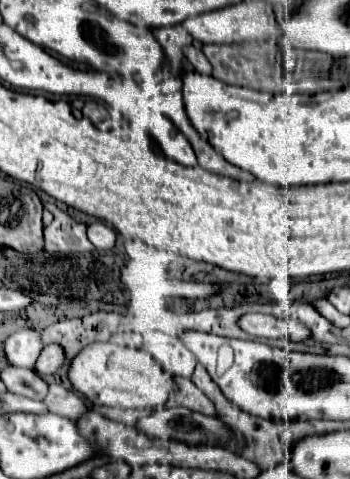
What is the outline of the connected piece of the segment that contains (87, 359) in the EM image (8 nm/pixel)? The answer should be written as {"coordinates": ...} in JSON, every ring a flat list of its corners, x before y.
{"coordinates":[[93,342,85,346,67,368,67,378,93,406,119,408,155,408,167,402,173,392,173,378,143,350,117,346,111,342]]}

